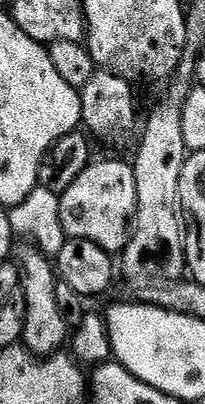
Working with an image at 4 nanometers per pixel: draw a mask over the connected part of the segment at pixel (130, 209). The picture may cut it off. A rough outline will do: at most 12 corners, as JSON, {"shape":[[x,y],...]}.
{"shape":[[93,159],[60,198],[73,240],[123,253],[138,182]]}

